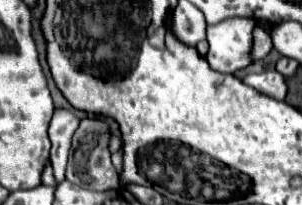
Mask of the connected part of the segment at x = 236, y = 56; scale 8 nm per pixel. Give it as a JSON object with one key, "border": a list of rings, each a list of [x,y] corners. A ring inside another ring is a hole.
{"border":[[[227,18],[219,24],[207,26],[207,62],[213,70],[223,74],[235,74],[237,70],[243,70],[253,62],[251,32],[255,24],[255,20],[247,18]]]}

